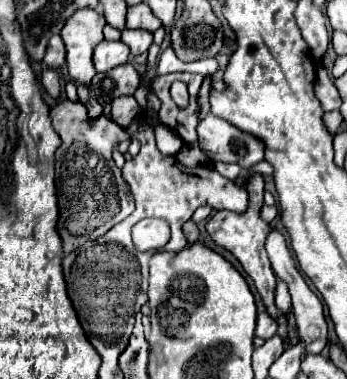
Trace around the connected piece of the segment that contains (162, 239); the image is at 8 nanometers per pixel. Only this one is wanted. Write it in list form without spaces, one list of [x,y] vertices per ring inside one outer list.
[[[141,220],[135,226],[133,236],[133,242],[135,246],[139,246],[141,252],[159,250],[169,242],[169,224],[165,220]]]

